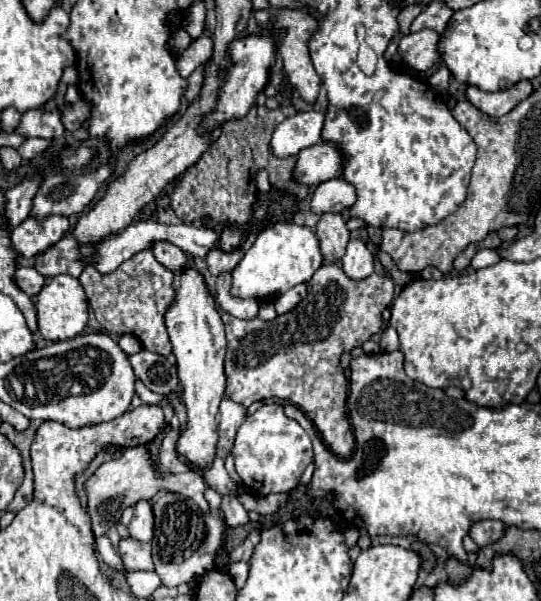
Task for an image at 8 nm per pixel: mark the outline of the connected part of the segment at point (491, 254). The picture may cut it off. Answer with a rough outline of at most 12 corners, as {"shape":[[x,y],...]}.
{"shape":[[480,249],[472,259],[474,269],[490,267],[498,261],[494,249]]}

